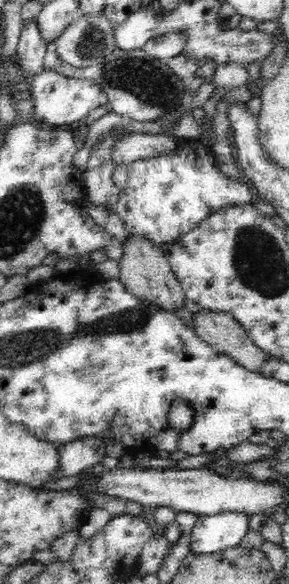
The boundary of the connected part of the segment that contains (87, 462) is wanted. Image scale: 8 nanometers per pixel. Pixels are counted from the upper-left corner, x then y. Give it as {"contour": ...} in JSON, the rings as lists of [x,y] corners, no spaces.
{"contour":[[[84,436],[62,444],[59,450],[59,467],[51,480],[74,476],[89,470],[105,455],[104,439],[98,436]]]}

